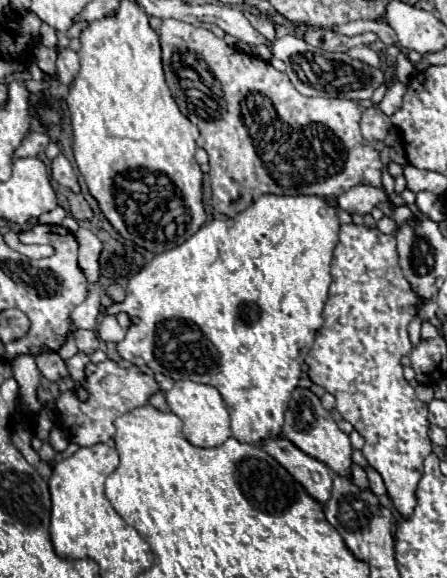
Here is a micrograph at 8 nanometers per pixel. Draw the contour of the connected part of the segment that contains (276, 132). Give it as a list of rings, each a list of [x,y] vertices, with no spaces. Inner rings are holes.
[[[166,19],[162,27],[158,29],[160,43],[162,43],[162,63],[164,63],[164,73],[166,73],[166,83],[172,91],[172,97],[176,99],[180,111],[198,127],[200,137],[196,139],[196,145],[202,147],[208,153],[208,163],[210,163],[210,185],[212,185],[212,207],[226,215],[234,217],[242,213],[254,199],[258,199],[264,193],[274,193],[274,195],[318,195],[318,197],[338,197],[340,193],[346,193],[354,185],[372,185],[372,187],[382,187],[382,163],[380,157],[374,149],[372,143],[364,141],[360,133],[360,107],[354,101],[348,99],[332,99],[332,97],[304,97],[296,91],[296,87],[290,83],[288,75],[282,71],[276,71],[268,61],[258,59],[250,53],[240,53],[234,47],[226,45],[224,39],[218,39],[210,29],[206,27],[194,27],[190,23],[178,21],[178,19]]]

